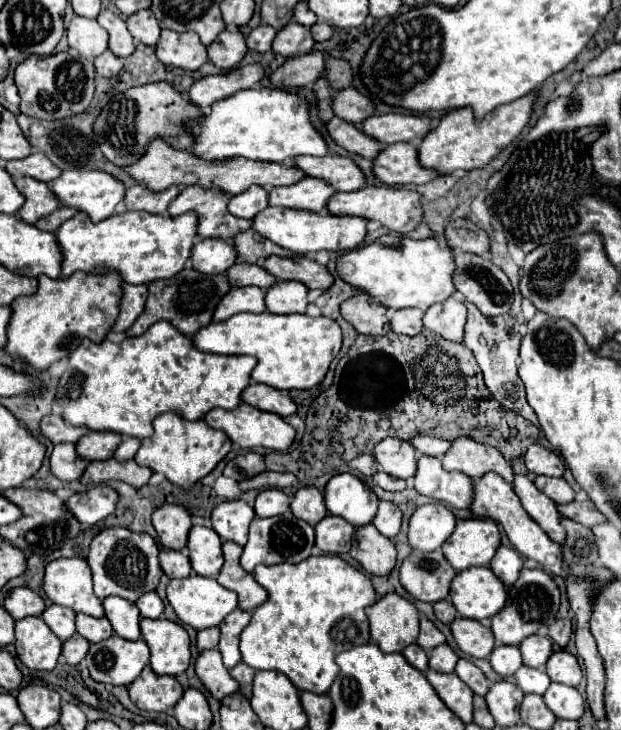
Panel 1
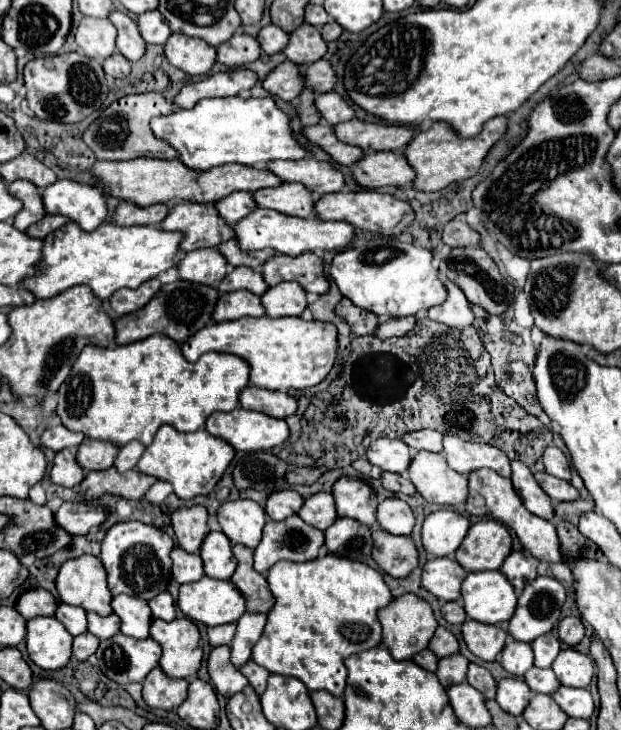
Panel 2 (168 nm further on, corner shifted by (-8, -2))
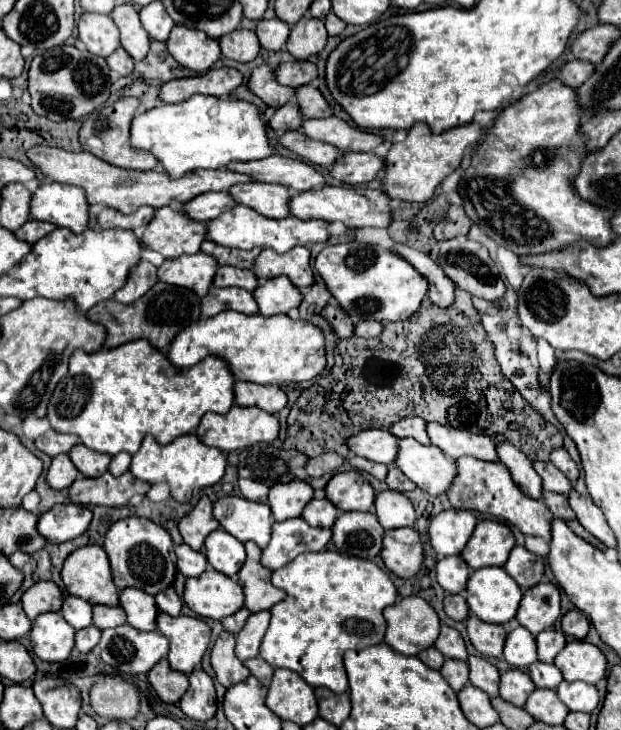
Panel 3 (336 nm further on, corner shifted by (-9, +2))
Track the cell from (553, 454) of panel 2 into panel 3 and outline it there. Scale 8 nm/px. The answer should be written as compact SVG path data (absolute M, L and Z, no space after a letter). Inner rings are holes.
M559 448L559 450L555 450L553 454L551 454L551 458L549 458L569 480L571 480L571 484L575 484L577 482L577 478L579 478L579 470L577 470L577 464L571 460L571 456L567 454L567 450L565 448Z

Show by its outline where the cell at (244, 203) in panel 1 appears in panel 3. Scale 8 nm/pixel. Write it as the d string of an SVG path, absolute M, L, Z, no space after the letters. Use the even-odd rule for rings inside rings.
M227 192L223 194L199 194L197 198L193 198L191 202L185 204L183 212L195 220L195 222L209 222L211 218L217 218L219 214L231 210L235 204L235 200L229 198Z

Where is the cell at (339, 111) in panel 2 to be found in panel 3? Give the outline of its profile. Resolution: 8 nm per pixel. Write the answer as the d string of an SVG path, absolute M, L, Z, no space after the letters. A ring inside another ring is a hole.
M311 84L295 88L295 102L305 118L327 118L333 114L331 106L325 102L321 92Z

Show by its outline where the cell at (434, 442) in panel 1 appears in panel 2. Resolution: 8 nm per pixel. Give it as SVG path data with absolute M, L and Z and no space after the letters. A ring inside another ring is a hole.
M418 430L410 432L402 438L414 450L428 450L428 452L442 452L442 434L436 430Z

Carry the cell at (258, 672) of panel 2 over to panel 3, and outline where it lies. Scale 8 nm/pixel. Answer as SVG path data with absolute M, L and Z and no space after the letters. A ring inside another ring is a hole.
M251 658L251 660L247 660L247 662L243 662L249 670L251 670L251 674L255 676L255 678L259 678L259 682L263 684L263 686L269 686L269 682L271 682L271 676L273 676L273 670L275 668L271 668L263 658Z

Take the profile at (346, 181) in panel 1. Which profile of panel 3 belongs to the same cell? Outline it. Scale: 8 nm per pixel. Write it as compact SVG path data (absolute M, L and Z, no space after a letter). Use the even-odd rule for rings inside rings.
M277 154L263 158L263 160L231 162L231 164L227 164L227 170L247 174L255 182L287 186L291 192L305 192L305 190L325 186L323 176L313 166L309 166L303 160L285 158L285 156L277 156Z

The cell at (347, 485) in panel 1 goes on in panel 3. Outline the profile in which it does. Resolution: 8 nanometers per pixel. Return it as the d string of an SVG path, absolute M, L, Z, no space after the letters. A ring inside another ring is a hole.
M339 472L325 486L325 498L339 510L373 510L375 490L361 476L361 472Z

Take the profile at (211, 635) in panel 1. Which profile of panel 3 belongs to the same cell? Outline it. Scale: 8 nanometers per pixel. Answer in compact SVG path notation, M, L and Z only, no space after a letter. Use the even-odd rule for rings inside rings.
M241 608L239 612L235 612L235 614L231 614L231 616L227 616L227 618L221 620L221 622L223 622L223 628L229 630L229 632L233 632L233 634L237 634L237 632L245 626L249 614L251 614L251 612L249 612L247 608Z

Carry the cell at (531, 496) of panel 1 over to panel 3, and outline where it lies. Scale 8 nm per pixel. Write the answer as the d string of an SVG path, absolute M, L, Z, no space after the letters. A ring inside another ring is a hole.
M501 442L501 444L497 444L497 456L509 468L513 482L521 488L523 494L527 494L531 498L541 498L541 494L543 494L541 478L533 470L531 460L521 450L511 446L509 442Z

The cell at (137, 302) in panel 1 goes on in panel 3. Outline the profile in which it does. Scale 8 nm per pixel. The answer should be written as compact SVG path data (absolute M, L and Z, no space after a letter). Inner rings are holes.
M141 258L131 268L131 272L127 276L127 284L115 292L115 300L123 302L123 304L135 302L135 298L141 298L141 294L145 294L155 284L157 284L157 268L151 262Z

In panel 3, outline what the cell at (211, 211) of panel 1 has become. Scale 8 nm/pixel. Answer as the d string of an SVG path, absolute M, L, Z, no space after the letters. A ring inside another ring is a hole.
M159 208L153 220L147 224L141 244L143 248L155 250L165 258L177 258L183 254L199 252L199 246L205 236L205 224L193 222L183 212Z

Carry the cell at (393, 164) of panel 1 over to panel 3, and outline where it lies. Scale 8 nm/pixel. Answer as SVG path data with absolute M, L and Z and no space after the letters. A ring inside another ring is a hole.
M345 152L343 158L337 158L331 176L343 184L365 184L375 180L383 170L383 158L371 152Z

